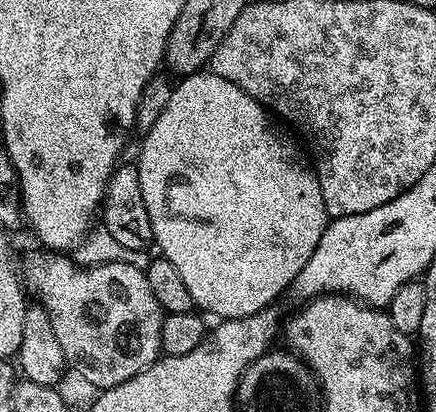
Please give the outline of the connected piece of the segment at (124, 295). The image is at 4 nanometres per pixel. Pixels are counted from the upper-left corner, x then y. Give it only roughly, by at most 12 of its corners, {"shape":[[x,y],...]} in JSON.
{"shape":[[29,254],[54,344],[96,390],[161,356],[144,270]]}

